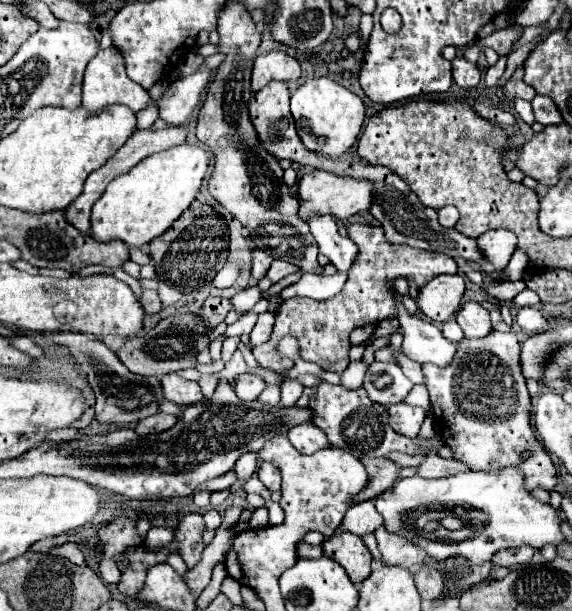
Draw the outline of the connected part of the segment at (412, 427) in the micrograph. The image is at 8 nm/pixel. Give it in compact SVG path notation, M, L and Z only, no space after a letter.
M393 404L389 406L389 424L397 434L403 434L407 438L415 438L419 434L419 428L425 418L423 408L415 408L409 404Z

